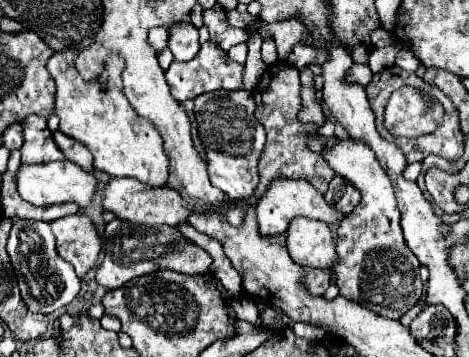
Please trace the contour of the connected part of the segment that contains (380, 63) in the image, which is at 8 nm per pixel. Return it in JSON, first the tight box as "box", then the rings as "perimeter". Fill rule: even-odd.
{"box":[368,43,403,74],"perimeter":[[[400,43],[384,48],[374,48],[370,53],[368,66],[374,74],[381,72],[384,68],[389,68],[395,63],[395,58],[403,47]]]}

